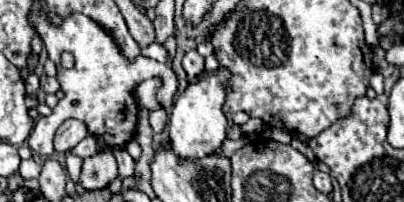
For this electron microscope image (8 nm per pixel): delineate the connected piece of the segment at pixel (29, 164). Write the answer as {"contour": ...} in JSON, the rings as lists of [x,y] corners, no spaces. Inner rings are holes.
{"contour":[[[33,158],[22,160],[18,172],[25,180],[37,179],[41,172],[41,166],[37,165]]]}

